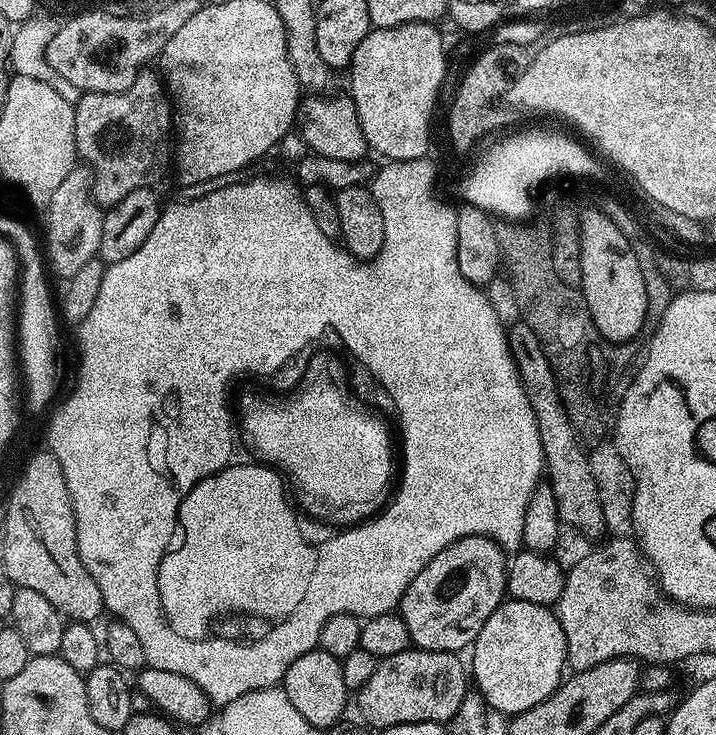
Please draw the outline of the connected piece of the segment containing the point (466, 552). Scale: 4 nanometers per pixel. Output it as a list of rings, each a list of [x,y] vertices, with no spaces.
[[[466,534],[458,542],[449,543],[446,550],[442,550],[438,554],[434,554],[430,558],[430,562],[424,565],[424,568],[416,573],[415,578],[408,581],[408,587],[403,589],[398,605],[398,614],[402,617],[406,624],[406,630],[412,644],[418,648],[425,648],[428,652],[455,652],[457,654],[464,651],[475,641],[477,634],[482,630],[482,626],[486,622],[486,618],[490,618],[490,614],[494,614],[494,610],[499,604],[504,603],[506,599],[506,555],[497,541],[491,540],[487,534]]]

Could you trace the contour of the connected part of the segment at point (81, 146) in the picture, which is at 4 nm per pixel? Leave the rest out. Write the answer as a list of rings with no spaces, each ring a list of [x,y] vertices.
[[[157,73],[134,78],[134,82],[121,92],[83,93],[81,100],[75,104],[75,110],[76,154],[92,175],[92,198],[97,204],[111,206],[122,202],[122,198],[126,198],[126,194],[134,194],[134,190],[152,188],[155,180],[163,178],[167,168],[169,171],[174,156],[172,105],[166,85]]]

